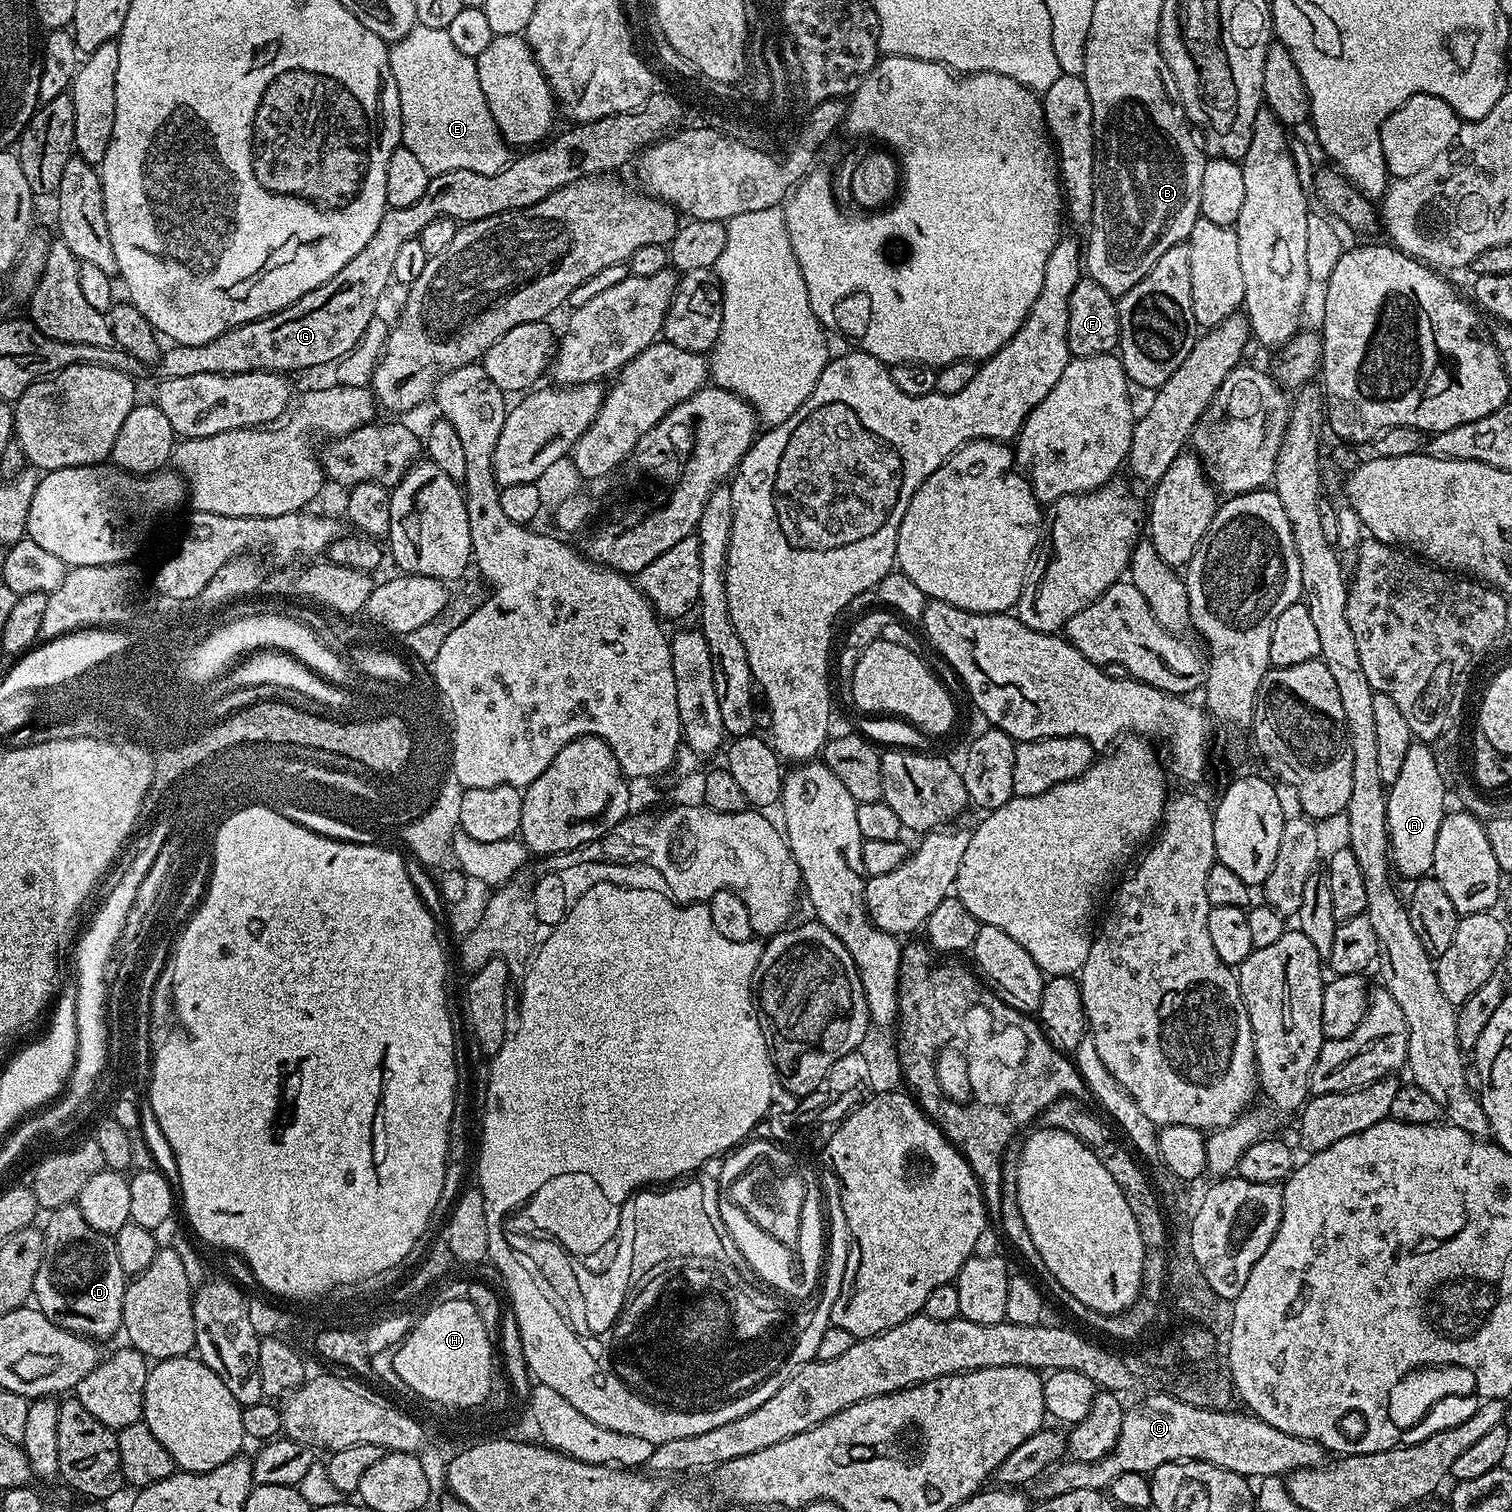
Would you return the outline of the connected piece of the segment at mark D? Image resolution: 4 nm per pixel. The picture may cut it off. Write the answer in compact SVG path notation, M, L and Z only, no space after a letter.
M75 1203L51 1209L48 1225L43 1225L44 1253L42 1266L34 1278L32 1296L35 1307L59 1328L70 1330L97 1342L121 1331L122 1302L126 1277L122 1262L118 1262L115 1239L107 1232L99 1232L82 1218L82 1210Z

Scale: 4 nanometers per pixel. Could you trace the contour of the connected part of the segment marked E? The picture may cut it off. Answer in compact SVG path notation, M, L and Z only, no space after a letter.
M417 26L400 40L395 41L388 49L390 70L394 74L394 82L398 86L398 102L402 130L400 138L403 147L408 148L426 166L429 177L437 176L450 170L474 170L474 174L498 174L509 163L510 145L505 140L492 115L490 106L486 106L486 98L482 94L482 86L478 82L476 61L471 56L462 54L450 42L450 34L446 28L425 28Z

